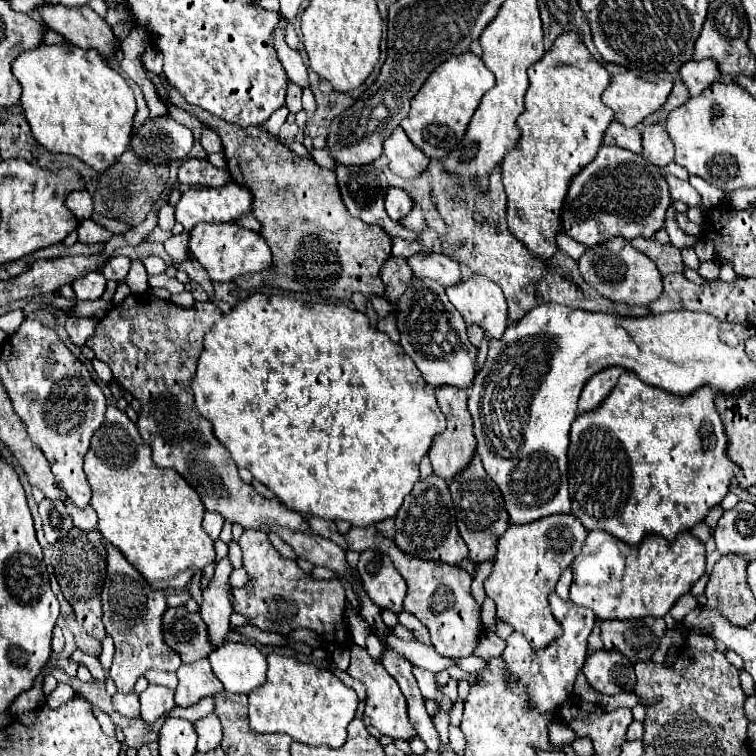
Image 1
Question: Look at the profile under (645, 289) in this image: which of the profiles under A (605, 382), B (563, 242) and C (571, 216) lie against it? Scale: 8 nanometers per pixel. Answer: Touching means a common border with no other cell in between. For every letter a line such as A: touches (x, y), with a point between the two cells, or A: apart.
A: apart
B: touches (582, 254)
C: touches (609, 240)

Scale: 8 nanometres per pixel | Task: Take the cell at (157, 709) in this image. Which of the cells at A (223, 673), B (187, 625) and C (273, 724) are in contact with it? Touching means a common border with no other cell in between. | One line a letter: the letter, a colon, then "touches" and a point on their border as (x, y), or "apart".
A: apart
B: apart
C: apart

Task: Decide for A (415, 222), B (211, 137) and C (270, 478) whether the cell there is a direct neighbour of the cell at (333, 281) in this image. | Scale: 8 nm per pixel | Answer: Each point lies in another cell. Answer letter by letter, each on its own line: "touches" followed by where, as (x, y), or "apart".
A: apart
B: touches (217, 134)
C: touches (334, 303)

